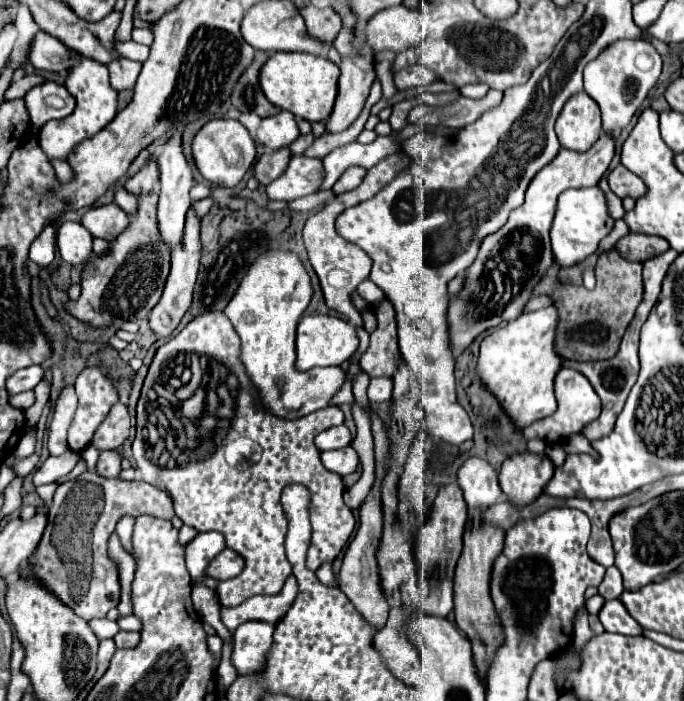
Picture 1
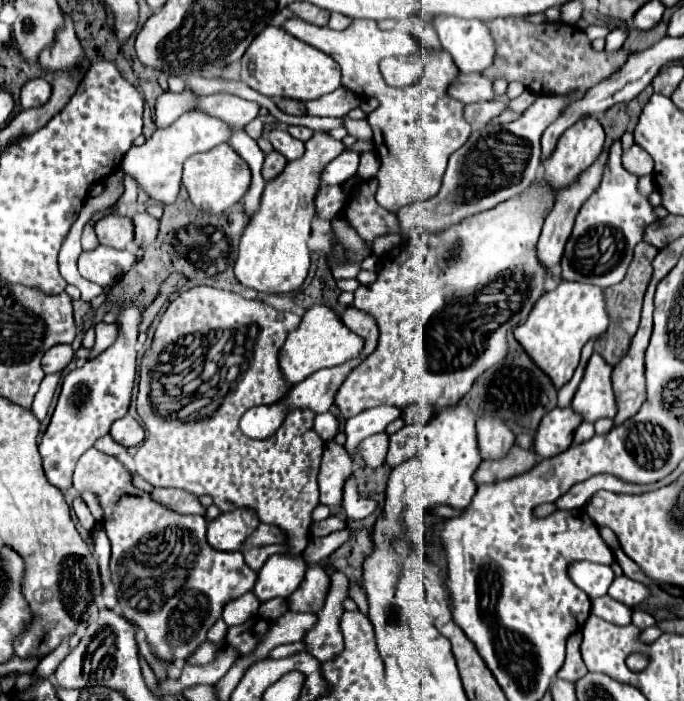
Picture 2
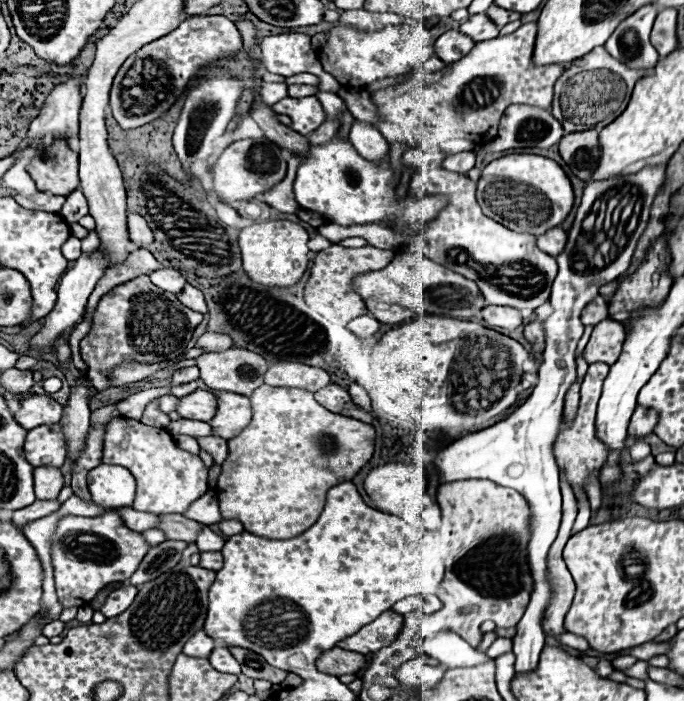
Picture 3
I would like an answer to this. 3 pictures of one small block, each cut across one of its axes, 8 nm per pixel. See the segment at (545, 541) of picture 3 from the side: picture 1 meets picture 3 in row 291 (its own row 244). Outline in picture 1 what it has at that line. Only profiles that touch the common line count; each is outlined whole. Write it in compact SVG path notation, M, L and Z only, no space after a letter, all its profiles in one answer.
M600 186L562 192L562 196L558 198L556 218L550 230L552 252L556 258L556 264L560 268L570 268L586 260L590 254L596 252L600 240L610 234L612 226L614 226L614 218L608 214L608 200Z

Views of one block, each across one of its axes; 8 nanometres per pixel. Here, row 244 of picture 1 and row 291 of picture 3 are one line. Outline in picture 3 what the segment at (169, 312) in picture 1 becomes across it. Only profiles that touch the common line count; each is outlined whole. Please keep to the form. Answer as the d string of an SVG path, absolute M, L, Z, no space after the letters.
M184 284L184 288L176 294L176 298L178 298L182 304L186 304L190 310L194 310L194 312L202 312L202 314L208 312L204 294L202 294L198 288L194 288L192 284Z

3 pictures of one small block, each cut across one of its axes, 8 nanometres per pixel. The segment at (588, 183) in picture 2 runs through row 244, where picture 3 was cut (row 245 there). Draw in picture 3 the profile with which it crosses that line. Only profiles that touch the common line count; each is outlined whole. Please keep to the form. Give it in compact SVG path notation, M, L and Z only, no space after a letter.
M556 226L556 228L550 228L548 232L536 236L536 240L538 240L538 248L542 252L546 252L550 256L558 256L566 246L566 232L560 226Z

